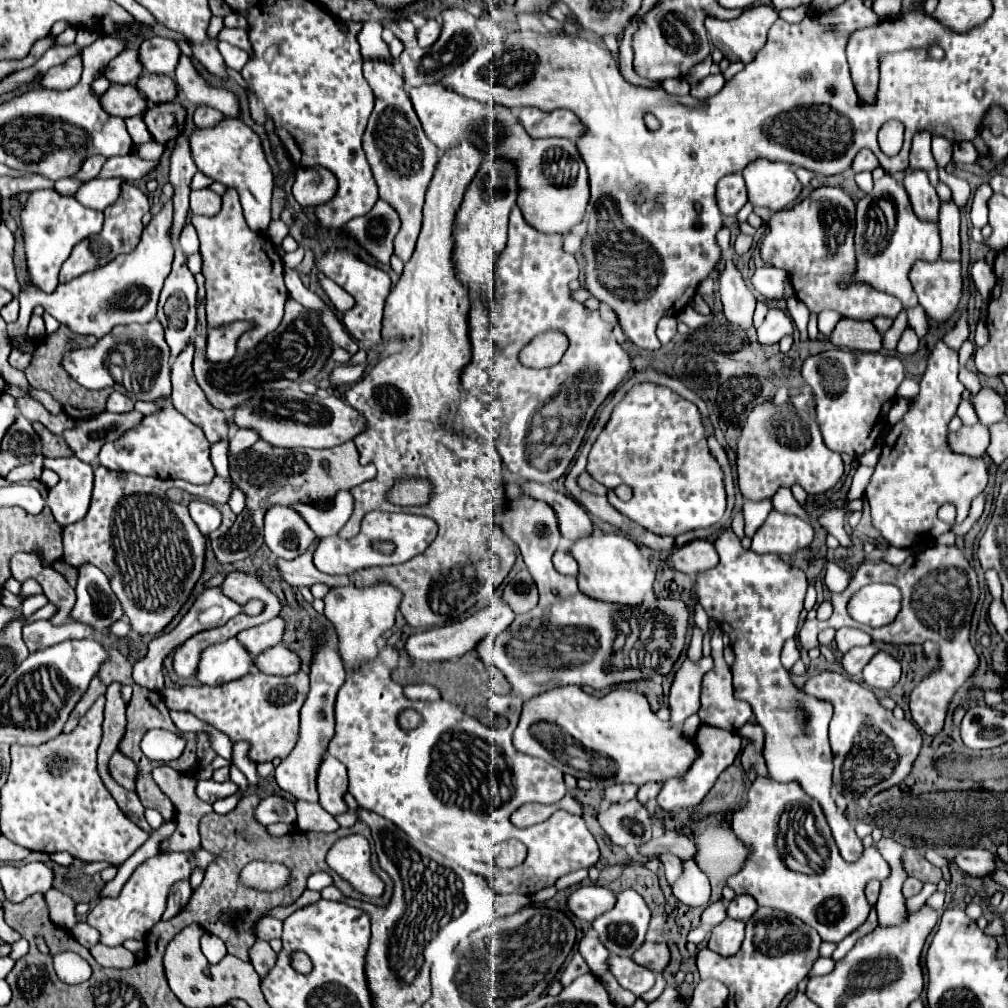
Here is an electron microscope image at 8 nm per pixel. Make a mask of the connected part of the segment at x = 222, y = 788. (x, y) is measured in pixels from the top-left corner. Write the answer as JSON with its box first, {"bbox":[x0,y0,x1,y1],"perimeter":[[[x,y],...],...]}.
{"bbox":[196,781,238,803],"perimeter":[[[198,781],[198,787],[196,787],[196,793],[202,801],[206,803],[214,803],[216,799],[222,799],[222,797],[230,797],[230,795],[236,795],[238,793],[238,785],[232,783],[232,781],[224,781],[224,783],[216,783],[216,781]]]}

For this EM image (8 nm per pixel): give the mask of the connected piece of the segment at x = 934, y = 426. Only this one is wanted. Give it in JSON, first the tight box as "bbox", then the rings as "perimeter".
{"bbox":[866,341,988,549],"perimeter":[[[938,341],[928,359],[928,369],[920,381],[920,393],[914,399],[910,399],[908,411],[896,423],[896,439],[884,441],[880,461],[866,487],[866,499],[872,511],[872,525],[880,531],[880,535],[892,547],[906,549],[918,543],[922,535],[928,535],[938,523],[936,511],[944,503],[950,503],[956,507],[958,523],[964,521],[968,517],[972,499],[978,493],[982,493],[982,489],[988,483],[988,471],[984,465],[984,457],[968,457],[968,455],[952,453],[952,449],[948,449],[948,423],[956,415],[956,409],[962,401],[962,391],[964,391],[964,385],[958,381],[958,353],[946,347],[942,341]]]}

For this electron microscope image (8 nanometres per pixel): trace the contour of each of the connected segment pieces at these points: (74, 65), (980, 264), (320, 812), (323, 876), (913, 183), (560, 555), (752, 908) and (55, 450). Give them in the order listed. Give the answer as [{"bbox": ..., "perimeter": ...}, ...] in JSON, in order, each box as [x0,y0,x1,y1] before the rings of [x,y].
[{"bbox":[40,53,82,89],"perimeter":[[[78,53],[76,57],[70,57],[66,63],[48,69],[48,73],[40,79],[40,83],[46,89],[70,89],[80,81],[80,73],[82,73],[82,57]]]},{"bbox":[972,259,996,303],"perimeter":[[[982,259],[976,261],[972,265],[972,281],[976,283],[976,287],[978,287],[984,303],[986,303],[988,297],[990,297],[990,293],[992,293],[992,289],[994,289],[994,285],[996,285],[996,273],[994,273],[994,269],[986,261],[982,261]]]},{"bbox":[296,801,340,833],"perimeter":[[[296,801],[296,811],[298,811],[298,829],[300,831],[324,831],[332,833],[340,825],[336,819],[322,809],[320,803],[308,803],[308,801]]]},{"bbox":[308,871,332,891],"perimeter":[[[322,871],[310,875],[310,879],[308,879],[308,889],[312,889],[312,891],[322,891],[328,885],[332,885],[332,877]]]},{"bbox":[904,171,940,221],"perimeter":[[[908,171],[904,177],[904,189],[910,197],[912,209],[922,221],[938,221],[940,213],[940,197],[936,195],[936,189],[930,185],[926,171]]]},{"bbox":[554,549,578,577],"perimeter":[[[558,549],[556,555],[554,555],[554,567],[564,573],[564,575],[572,575],[572,577],[578,577],[578,563],[576,559],[564,551],[564,549]]]},{"bbox":[726,895,758,921],"perimeter":[[[736,895],[730,903],[726,903],[726,913],[732,919],[746,921],[748,917],[752,917],[756,913],[756,909],[758,909],[758,905],[752,895]]]},{"bbox":[32,423,72,457],"perimeter":[[[32,423],[32,425],[34,425],[34,431],[42,439],[42,445],[44,445],[42,453],[46,457],[68,457],[68,455],[72,455],[72,449],[68,449],[68,445],[66,445],[62,435],[48,433],[48,429],[44,429],[44,425],[40,425],[40,423]]]}]

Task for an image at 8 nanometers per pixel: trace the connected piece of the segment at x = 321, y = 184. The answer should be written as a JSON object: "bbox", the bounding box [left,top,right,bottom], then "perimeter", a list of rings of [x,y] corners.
{"bbox":[292,167,338,207],"perimeter":[[[310,167],[310,169],[296,171],[292,195],[302,207],[308,207],[308,205],[318,207],[322,203],[328,203],[328,199],[336,195],[336,189],[338,189],[338,181],[328,169]]]}

